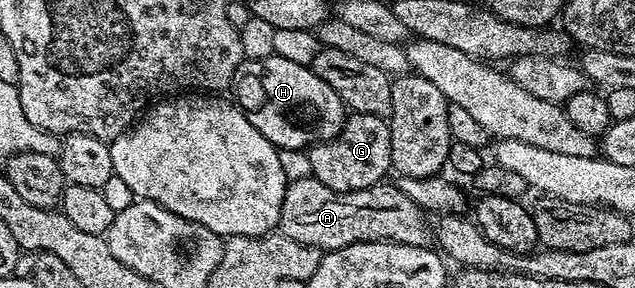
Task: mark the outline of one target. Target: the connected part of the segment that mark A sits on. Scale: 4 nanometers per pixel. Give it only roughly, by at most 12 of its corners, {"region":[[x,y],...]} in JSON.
{"region":[[394,184],[284,189],[279,233],[327,252],[428,246],[425,211]]}

